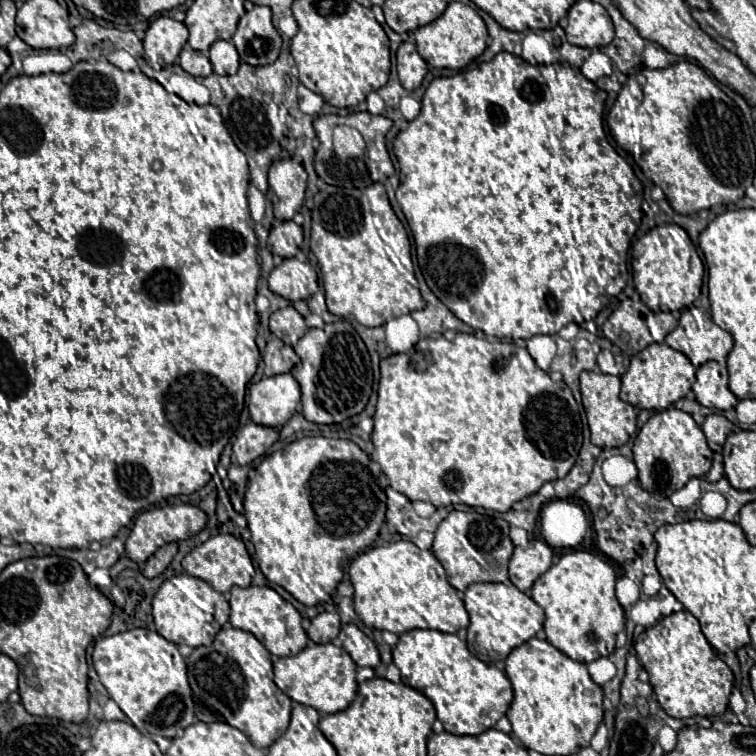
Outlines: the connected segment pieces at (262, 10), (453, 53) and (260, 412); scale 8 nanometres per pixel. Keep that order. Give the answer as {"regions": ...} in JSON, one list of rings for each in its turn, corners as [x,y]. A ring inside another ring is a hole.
{"regions":[[[[264,5],[246,11],[234,33],[234,45],[242,63],[252,67],[272,65],[282,51],[282,37],[272,25],[272,11]]],[[[452,1],[436,21],[416,29],[414,35],[416,35],[416,47],[418,47],[420,57],[424,57],[424,61],[436,69],[468,67],[476,57],[480,57],[484,53],[486,39],[488,39],[488,31],[486,31],[482,17],[472,7],[468,7],[460,1]]],[[[290,373],[264,377],[250,387],[250,417],[262,427],[282,429],[299,407],[300,385]]]]}

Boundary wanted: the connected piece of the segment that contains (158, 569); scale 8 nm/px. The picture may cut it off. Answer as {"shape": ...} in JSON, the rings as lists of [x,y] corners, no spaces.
{"shape":[[[166,543],[164,547],[160,547],[160,549],[142,565],[142,575],[148,577],[148,579],[158,577],[158,575],[170,565],[170,561],[174,559],[176,549],[178,549],[176,543]]]}

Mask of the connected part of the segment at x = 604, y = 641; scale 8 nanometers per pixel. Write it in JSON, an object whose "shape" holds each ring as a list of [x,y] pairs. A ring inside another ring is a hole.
{"shape":[[[572,551],[560,557],[532,587],[532,599],[544,609],[546,639],[580,663],[592,663],[614,651],[616,635],[624,629],[624,609],[614,593],[616,573],[598,555]]]}

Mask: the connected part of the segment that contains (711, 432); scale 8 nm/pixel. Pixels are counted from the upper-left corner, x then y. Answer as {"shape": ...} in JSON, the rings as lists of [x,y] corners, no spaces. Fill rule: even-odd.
{"shape":[[[712,413],[706,417],[704,425],[702,425],[702,431],[708,439],[708,447],[714,451],[714,453],[722,453],[722,445],[726,441],[726,437],[734,431],[734,425],[720,413]]]}

